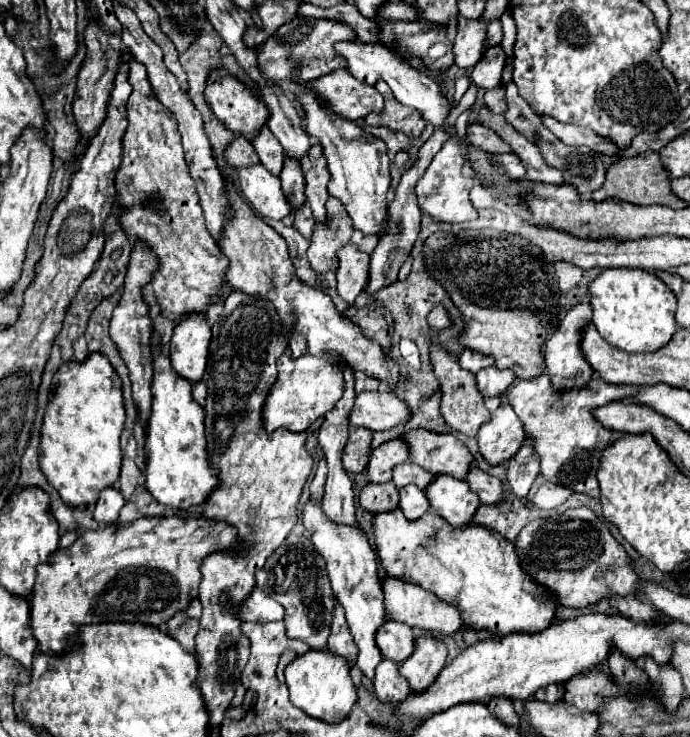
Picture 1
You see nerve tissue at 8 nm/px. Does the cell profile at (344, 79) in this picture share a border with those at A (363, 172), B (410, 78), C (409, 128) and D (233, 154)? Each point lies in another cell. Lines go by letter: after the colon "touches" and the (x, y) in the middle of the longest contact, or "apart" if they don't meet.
A: touches (327, 105)
B: touches (358, 78)
C: touches (382, 106)
D: apart

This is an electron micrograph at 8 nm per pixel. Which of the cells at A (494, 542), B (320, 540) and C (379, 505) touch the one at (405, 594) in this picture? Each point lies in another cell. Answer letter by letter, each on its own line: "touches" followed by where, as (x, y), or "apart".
A: touches (433, 594)
B: touches (384, 599)
C: apart

